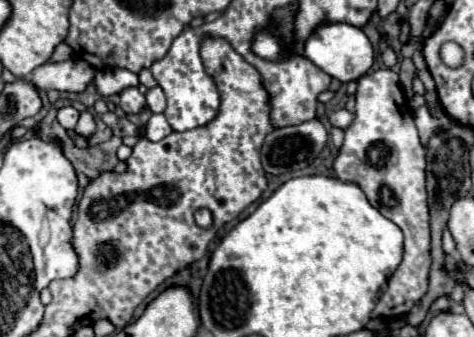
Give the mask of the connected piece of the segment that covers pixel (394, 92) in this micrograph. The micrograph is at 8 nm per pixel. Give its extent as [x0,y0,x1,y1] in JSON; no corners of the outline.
[334,69,432,319]

